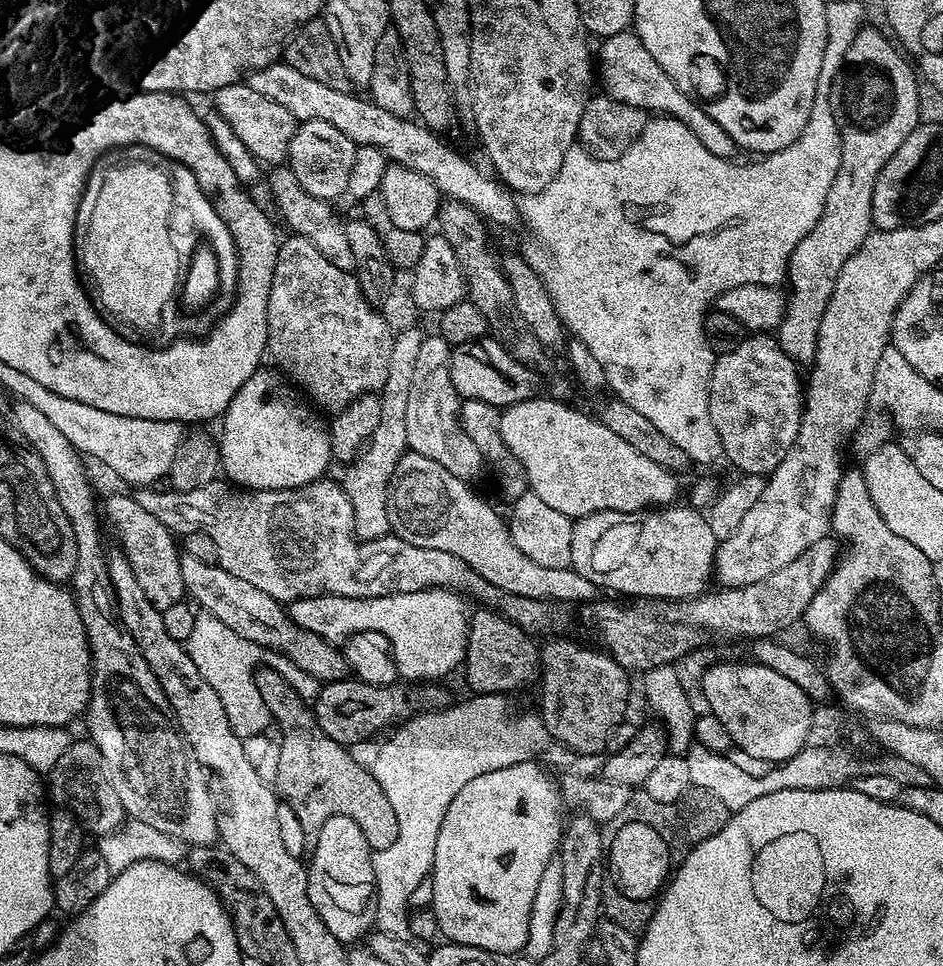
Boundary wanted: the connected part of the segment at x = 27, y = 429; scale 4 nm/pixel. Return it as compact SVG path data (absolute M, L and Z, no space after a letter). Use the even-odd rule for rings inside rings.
M16 400L10 411L14 426L20 431L22 438L42 458L46 474L50 474L58 506L62 506L66 518L70 518L70 530L74 530L78 562L74 566L70 591L76 597L78 614L82 618L88 649L92 655L92 696L88 699L86 709L87 735L102 754L108 780L114 786L114 794L118 794L118 802L122 802L125 813L131 819L146 822L146 826L154 826L154 830L162 830L162 834L170 834L189 846L215 845L218 840L216 801L210 787L209 773L200 765L186 742L184 733L176 724L170 702L166 702L166 694L162 694L162 686L158 686L158 678L154 678L150 666L146 666L146 658L142 658L134 638L130 638L126 626L120 621L114 586L108 573L108 552L104 548L104 536L100 533L102 512L92 493L88 472L84 469L85 457L50 423L50 418L46 418L42 410L30 406L30 402Z

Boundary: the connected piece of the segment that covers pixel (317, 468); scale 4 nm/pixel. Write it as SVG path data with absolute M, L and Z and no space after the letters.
M257 370L243 383L222 417L219 436L223 475L235 485L249 491L258 489L294 489L321 479L332 464L327 425L316 416L315 409L277 371Z

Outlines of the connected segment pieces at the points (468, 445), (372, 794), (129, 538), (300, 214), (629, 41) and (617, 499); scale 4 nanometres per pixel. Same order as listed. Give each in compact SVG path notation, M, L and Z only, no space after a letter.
M425 335L418 349L418 362L414 362L414 382L406 405L406 442L411 451L431 458L438 466L446 466L459 480L472 482L486 461L460 425L462 401L450 382L449 355L450 346L441 336Z
M267 666L261 667L256 673L256 685L266 702L269 717L275 723L277 720L281 730L284 731L278 737L280 753L278 754L278 774L274 787L282 797L287 811L289 808L296 815L301 830L308 835L308 838L315 838L318 830L322 830L322 822L326 822L326 818L345 816L354 818L354 822L358 822L358 826L362 826L362 834L366 834L366 842L374 850L386 850L386 846L391 846L394 838L398 838L398 820L394 818L394 810L391 809L386 794L382 794L382 786L378 786L374 774L365 765L363 768L348 753L351 751L345 745L334 742L334 738L330 738L330 734L326 734L316 725L315 711L297 696L296 691L280 674L270 670Z
M135 495L112 496L103 501L102 512L112 523L116 536L120 539L119 551L123 552L130 562L130 570L134 570L134 578L142 585L146 598L159 612L165 612L170 606L181 603L185 599L182 582L182 566L180 565L181 549L177 537L169 528L162 526L154 514L150 514L143 506L138 506Z
M276 166L269 172L272 173L269 176L267 173L266 182L268 178L268 188L272 191L272 200L276 203L281 218L288 223L287 231L306 238L306 242L312 243L320 253L326 254L326 258L330 258L330 262L334 262L334 266L352 272L354 254L350 254L350 242L346 242L344 224L336 217L336 212L332 209L335 207L329 201L314 198L314 194L306 194L306 190L302 190L298 178L294 178L294 174L288 167Z
M629 30L603 37L599 44L598 80L599 83L600 80L604 83L603 95L618 102L626 102L626 106L638 106L649 114L673 116L692 131L694 138L698 138L698 142L702 142L702 146L706 146L710 154L715 154L718 158L730 160L737 155L734 138L730 138L730 134L726 134L726 130L722 130L722 126L718 126L718 122L714 122L714 118L706 114L706 110L702 110L700 105L695 104L686 94L682 94L678 86L674 86L670 74L666 74L666 70L662 70L658 62L654 62L650 50L642 46L635 31Z
M533 398L526 402L518 402L511 404L510 407L500 412L500 433L502 434L502 442L506 442L506 446L510 450L510 454L514 454L514 458L518 458L518 462L522 462L522 470L526 470L526 478L528 479L528 487L534 493L538 494L538 498L542 498L542 502L547 502L549 506L554 506L554 510L562 510L562 514L579 518L586 514L594 514L602 510L618 510L619 512L643 512L651 509L653 506L668 506L673 503L672 500L676 496L676 480L677 473L666 470L662 466L658 466L658 462L650 462L650 458L646 458L642 454L638 454L638 450L633 450L629 444L622 438L618 438L618 434L614 434L614 430L610 430L610 426L606 426L595 415L587 416L584 412L579 412L576 408L571 408L571 403L557 400L555 398L547 398L548 400L540 400L541 398Z

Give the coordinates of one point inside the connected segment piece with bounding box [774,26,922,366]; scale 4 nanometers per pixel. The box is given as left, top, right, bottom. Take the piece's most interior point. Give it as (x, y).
(875, 98)

